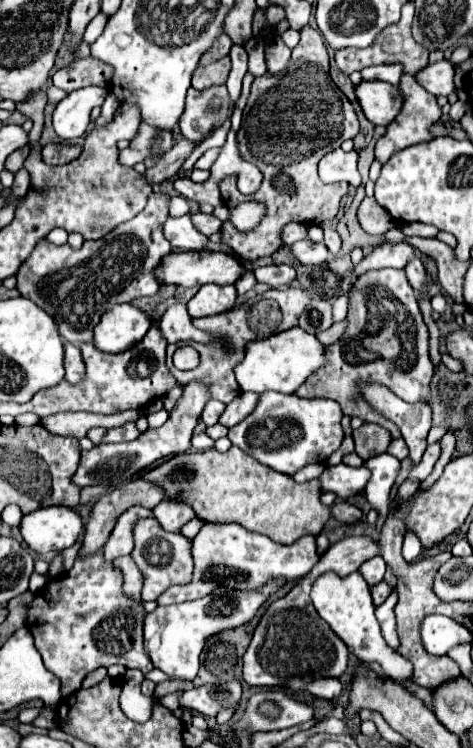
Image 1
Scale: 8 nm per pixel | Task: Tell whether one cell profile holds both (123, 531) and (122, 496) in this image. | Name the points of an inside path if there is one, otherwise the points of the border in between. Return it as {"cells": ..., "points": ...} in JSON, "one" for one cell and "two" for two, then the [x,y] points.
{"cells":"two","points":[[103,551],[103,547],[110,539],[118,518],[126,510],[135,505],[153,509]]}

